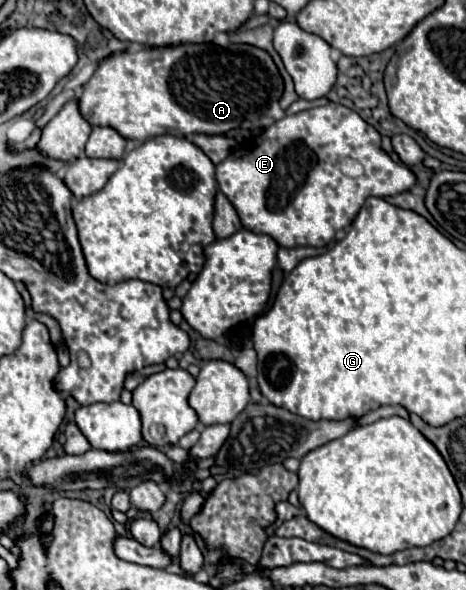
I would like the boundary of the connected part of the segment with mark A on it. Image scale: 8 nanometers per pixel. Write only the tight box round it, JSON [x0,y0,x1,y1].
[79,43,285,141]

